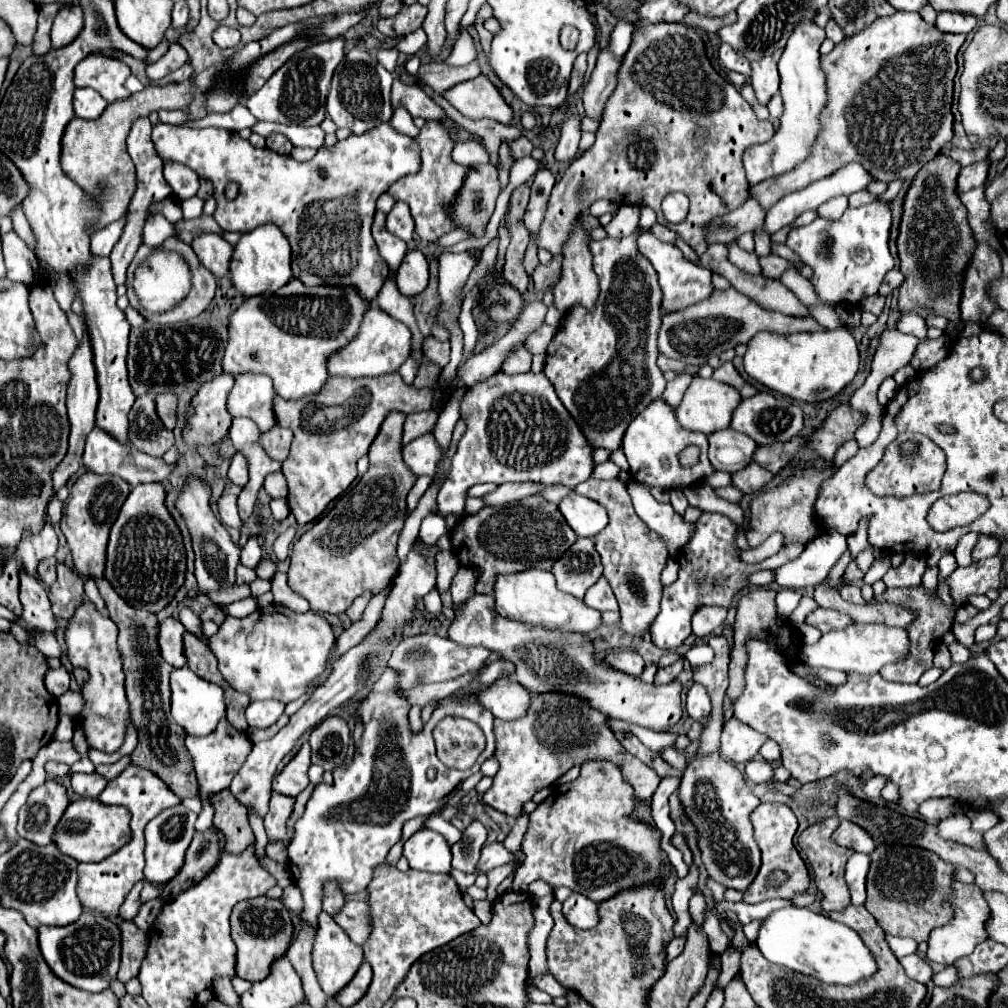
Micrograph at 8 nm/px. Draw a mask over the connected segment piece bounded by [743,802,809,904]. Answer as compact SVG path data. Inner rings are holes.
M781 802L759 804L751 814L751 822L755 826L755 840L757 840L757 844L761 848L761 854L763 854L763 866L761 866L757 878L753 880L751 888L747 888L743 892L745 903L756 904L772 898L789 899L797 892L805 892L807 886L809 886L809 874L807 874L805 862L801 860L799 852L793 846L793 836L797 832L797 818L789 810L789 806L781 804ZM775 870L783 870L787 874L787 878L781 886L767 888L767 878L771 878L771 872L775 872Z

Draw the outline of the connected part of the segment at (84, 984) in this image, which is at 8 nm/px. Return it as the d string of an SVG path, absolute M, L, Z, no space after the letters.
M85 912L75 924L67 928L41 926L39 950L57 978L87 992L101 992L109 988L119 968L119 922L111 922L103 916L91 916L91 912Z

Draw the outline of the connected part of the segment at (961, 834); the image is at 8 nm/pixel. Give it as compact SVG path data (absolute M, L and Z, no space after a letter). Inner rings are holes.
M953 814L951 818L945 818L937 824L937 832L939 836L943 836L943 840L951 840L951 842L961 842L967 844L971 848L981 850L981 842L983 842L983 834L973 832L969 826L969 818L965 814Z

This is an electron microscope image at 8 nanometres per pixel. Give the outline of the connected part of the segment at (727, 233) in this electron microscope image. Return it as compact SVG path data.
M749 198L743 208L737 208L735 212L731 212L731 216L721 216L719 220L715 220L715 224L711 224L711 236L707 238L707 242L731 244L743 232L753 232L755 228L761 228L765 216L767 210L755 198Z

